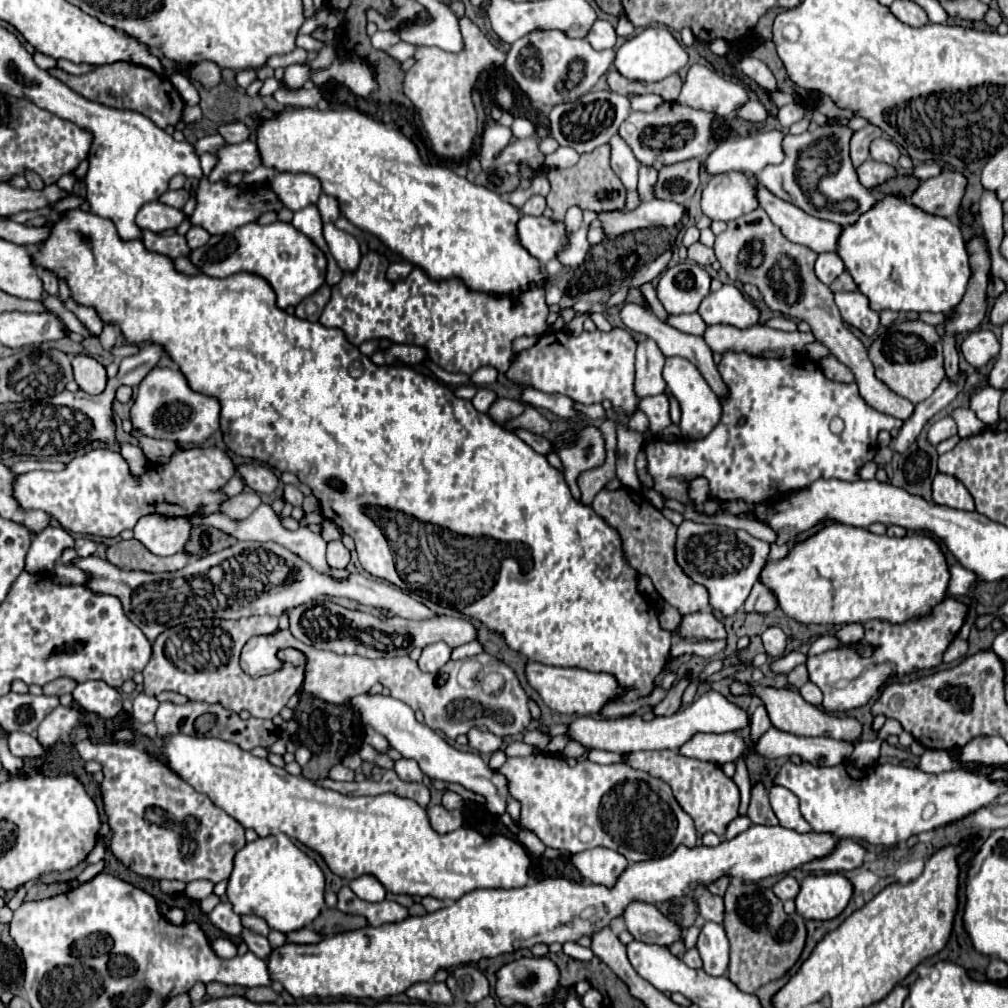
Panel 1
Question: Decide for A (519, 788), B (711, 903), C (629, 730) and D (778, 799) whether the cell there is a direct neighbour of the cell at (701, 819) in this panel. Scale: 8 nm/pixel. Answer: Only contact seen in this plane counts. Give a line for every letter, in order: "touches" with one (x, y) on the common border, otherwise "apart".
A: touches (671, 791)
B: apart
C: touches (651, 749)
D: apart

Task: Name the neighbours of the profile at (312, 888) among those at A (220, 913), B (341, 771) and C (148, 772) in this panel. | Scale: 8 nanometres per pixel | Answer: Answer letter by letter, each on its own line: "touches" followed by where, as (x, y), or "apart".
A: touches (233, 908)
B: apart
C: touches (234, 859)

